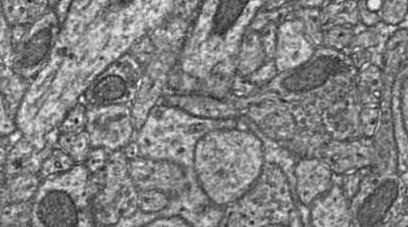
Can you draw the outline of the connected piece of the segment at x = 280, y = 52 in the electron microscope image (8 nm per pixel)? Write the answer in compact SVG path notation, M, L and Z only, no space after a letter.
M289 17L278 24L274 56L278 73L302 66L313 56L315 50L305 35L301 20Z

